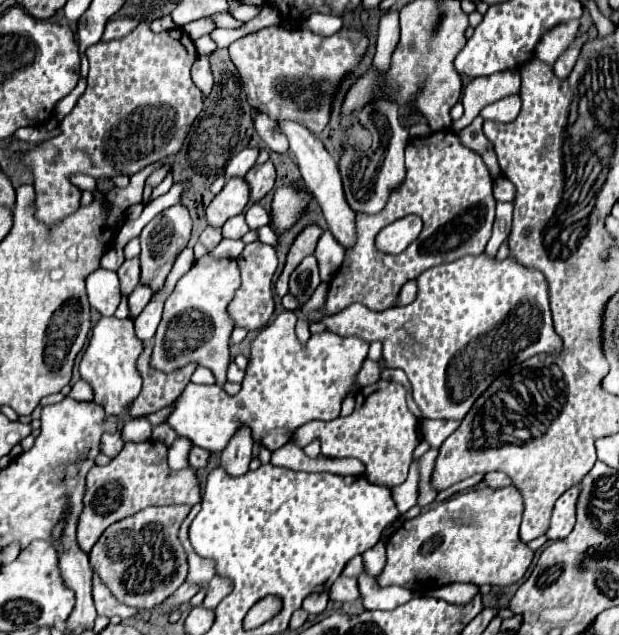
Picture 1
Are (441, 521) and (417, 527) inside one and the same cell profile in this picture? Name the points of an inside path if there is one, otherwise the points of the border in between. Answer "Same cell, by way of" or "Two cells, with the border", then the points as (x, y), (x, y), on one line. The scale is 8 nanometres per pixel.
Same cell, by way of (431, 530)

